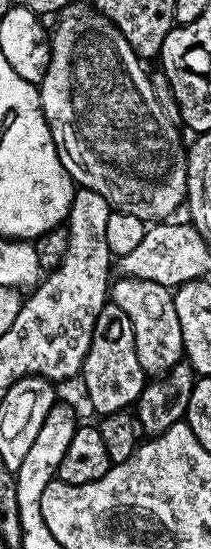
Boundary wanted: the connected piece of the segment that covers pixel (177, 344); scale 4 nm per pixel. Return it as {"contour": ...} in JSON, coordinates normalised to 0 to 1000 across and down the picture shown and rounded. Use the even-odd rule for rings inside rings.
{"contour":[[[583,503],[536,514],[521,534],[536,550],[573,557],[626,585],[645,647],[668,670],[701,683],[739,683],[763,678],[758,672],[806,676],[848,667],[877,639],[820,528],[730,512]]]}

